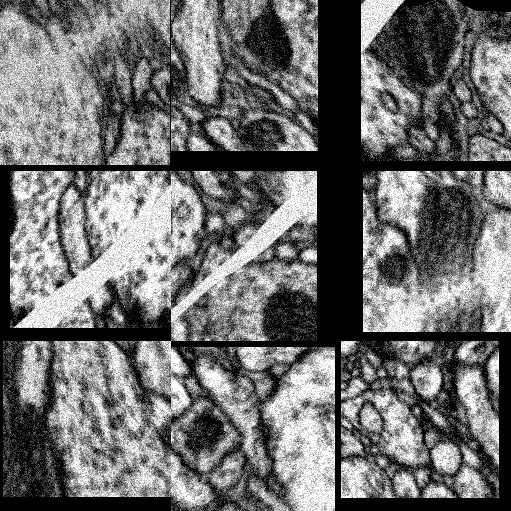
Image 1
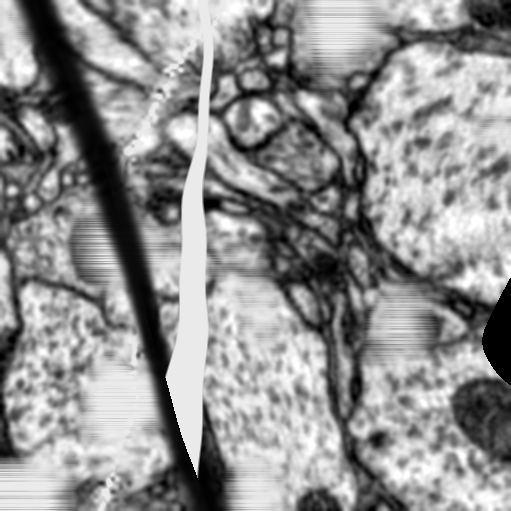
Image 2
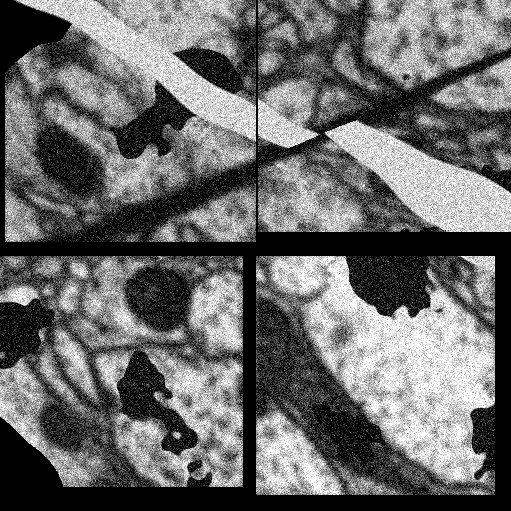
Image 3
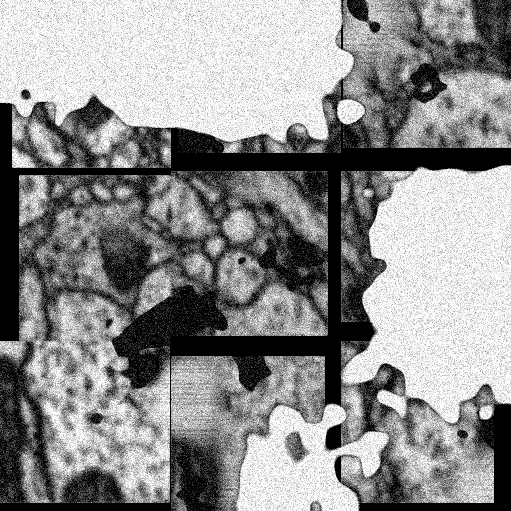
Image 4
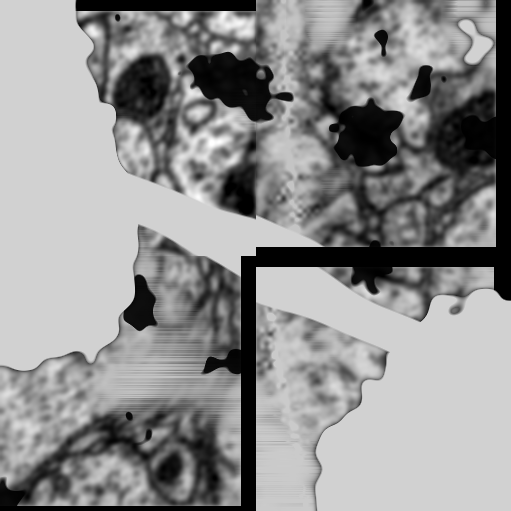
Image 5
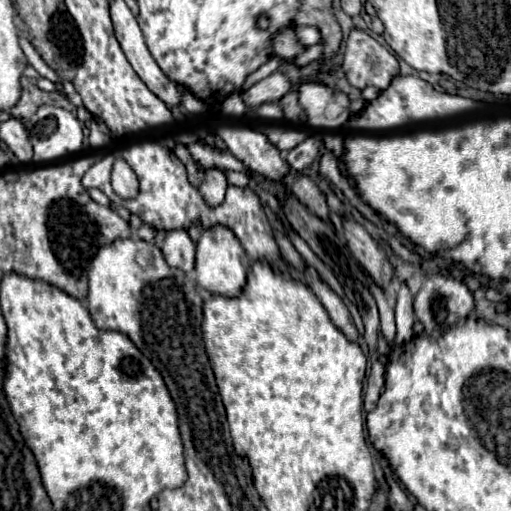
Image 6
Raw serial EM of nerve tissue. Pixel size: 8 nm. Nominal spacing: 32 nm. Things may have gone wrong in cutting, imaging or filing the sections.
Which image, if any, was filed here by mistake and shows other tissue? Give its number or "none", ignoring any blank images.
none

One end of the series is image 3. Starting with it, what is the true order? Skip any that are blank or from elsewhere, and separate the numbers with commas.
3, 5, 2, 6, 1, 4

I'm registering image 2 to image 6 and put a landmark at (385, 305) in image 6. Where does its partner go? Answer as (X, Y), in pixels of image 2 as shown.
(361, 303)

